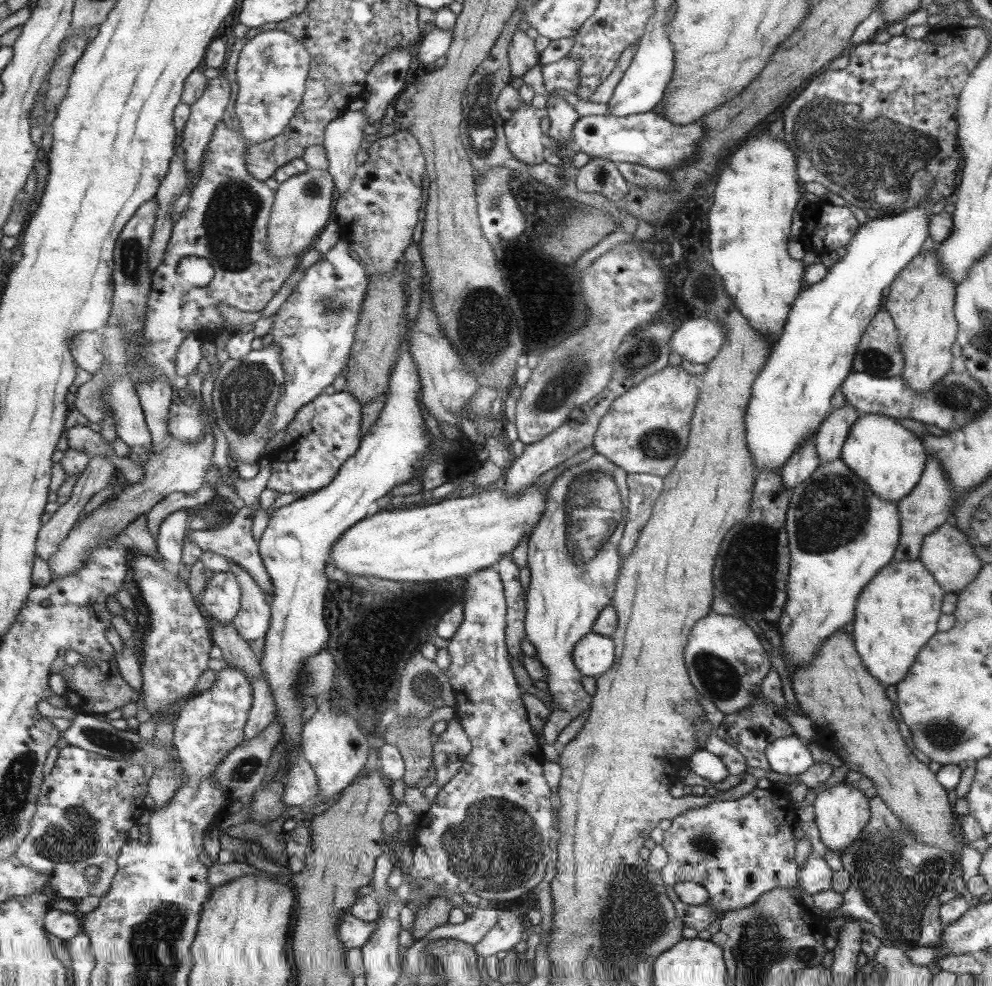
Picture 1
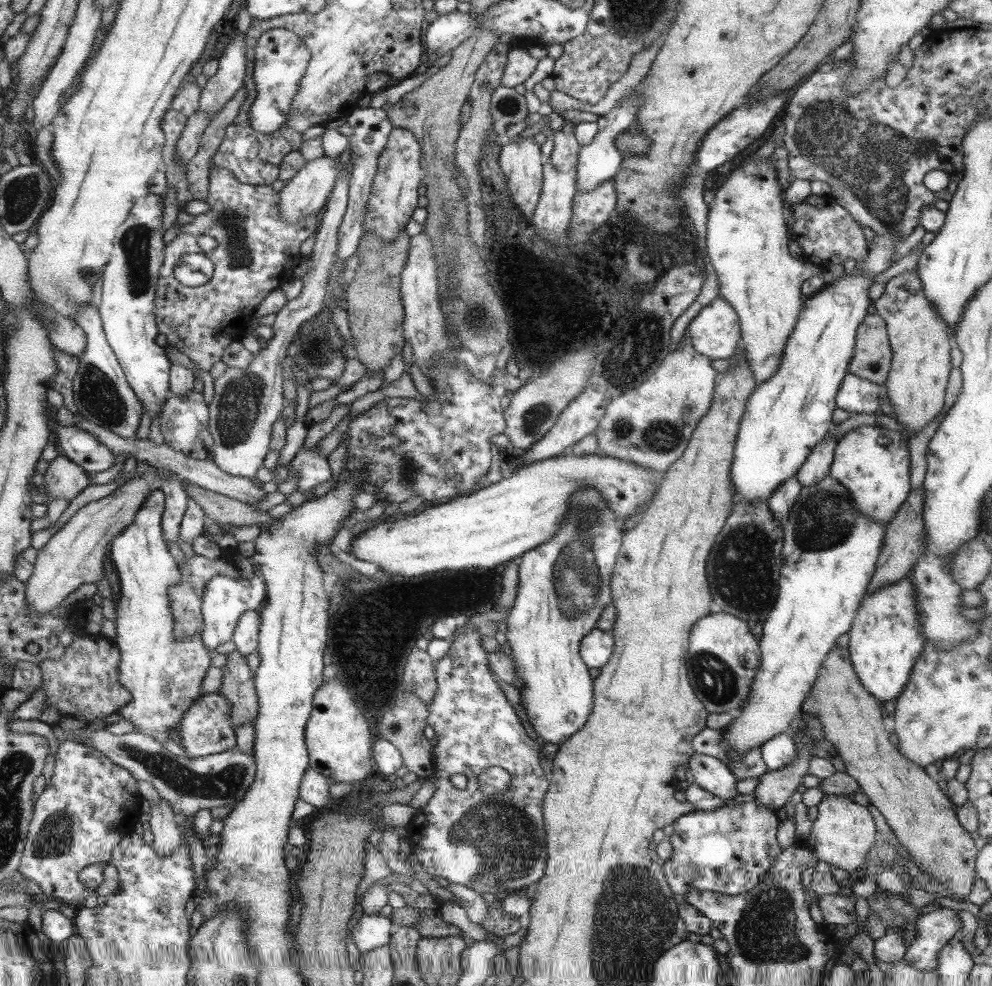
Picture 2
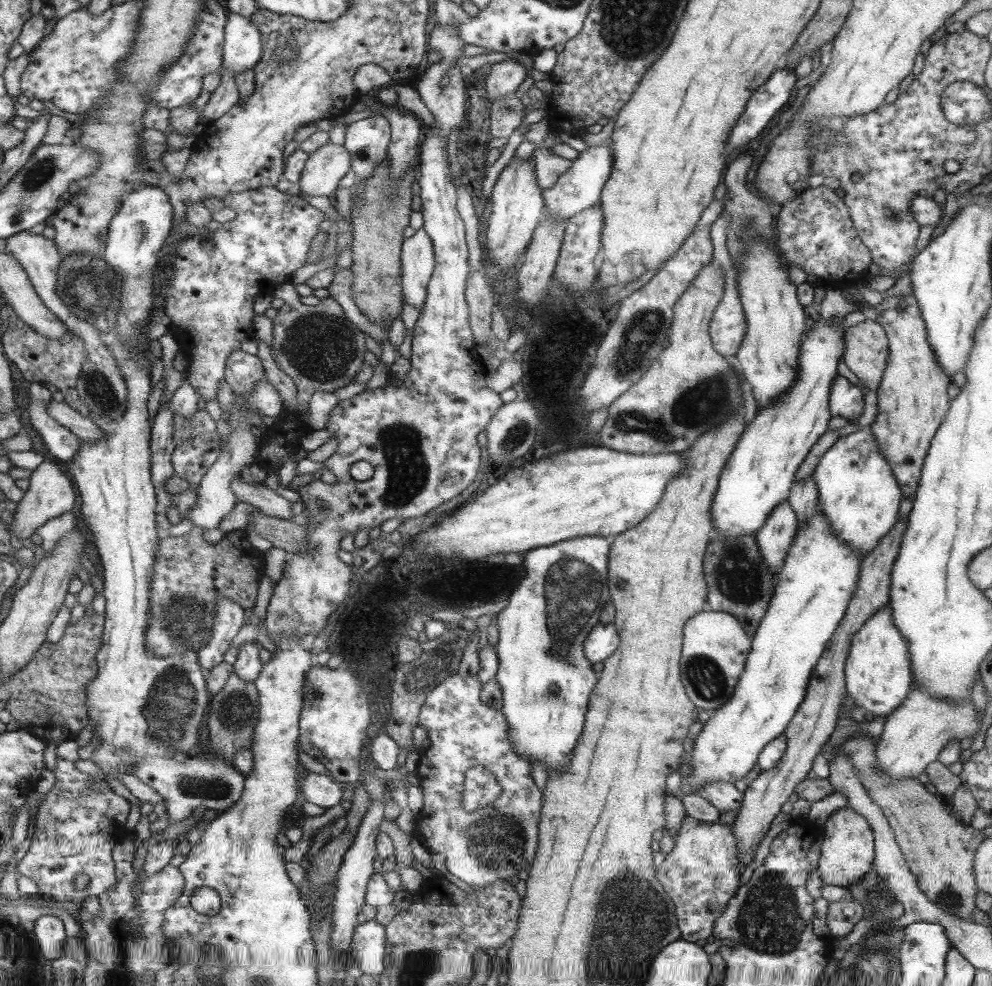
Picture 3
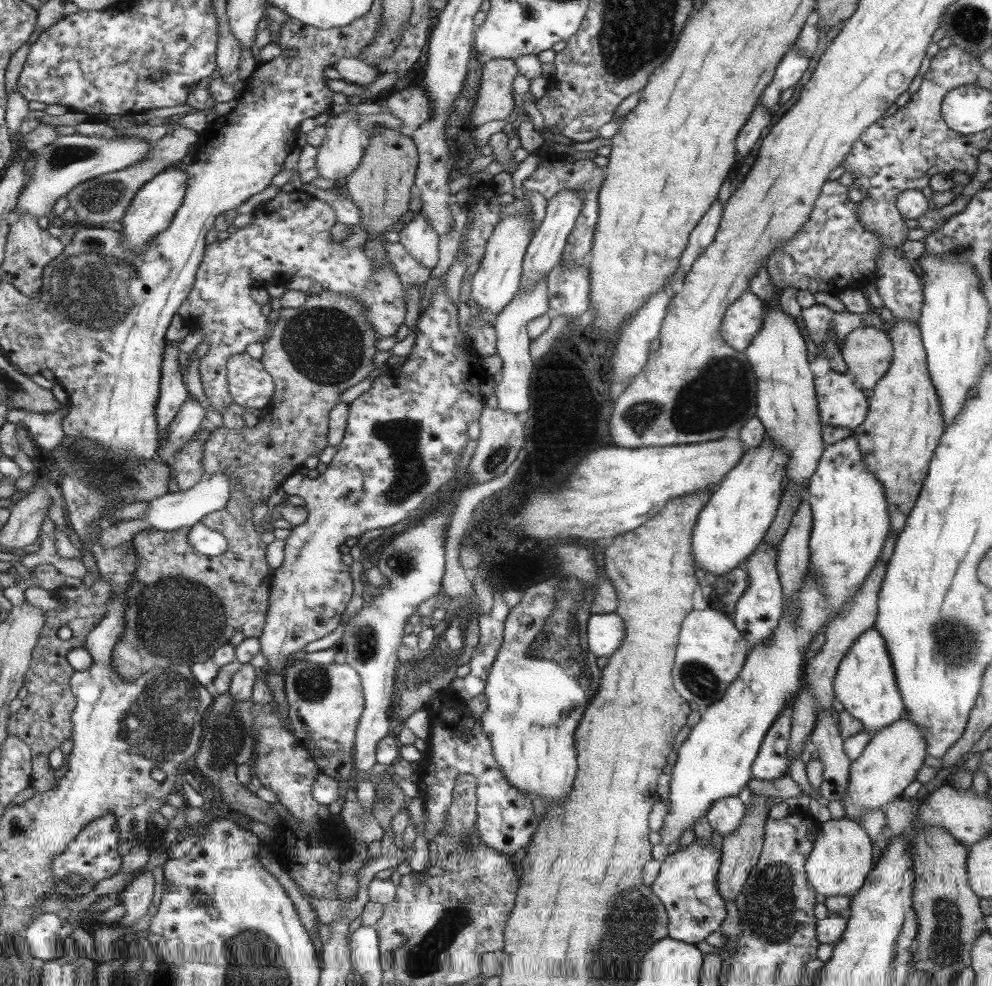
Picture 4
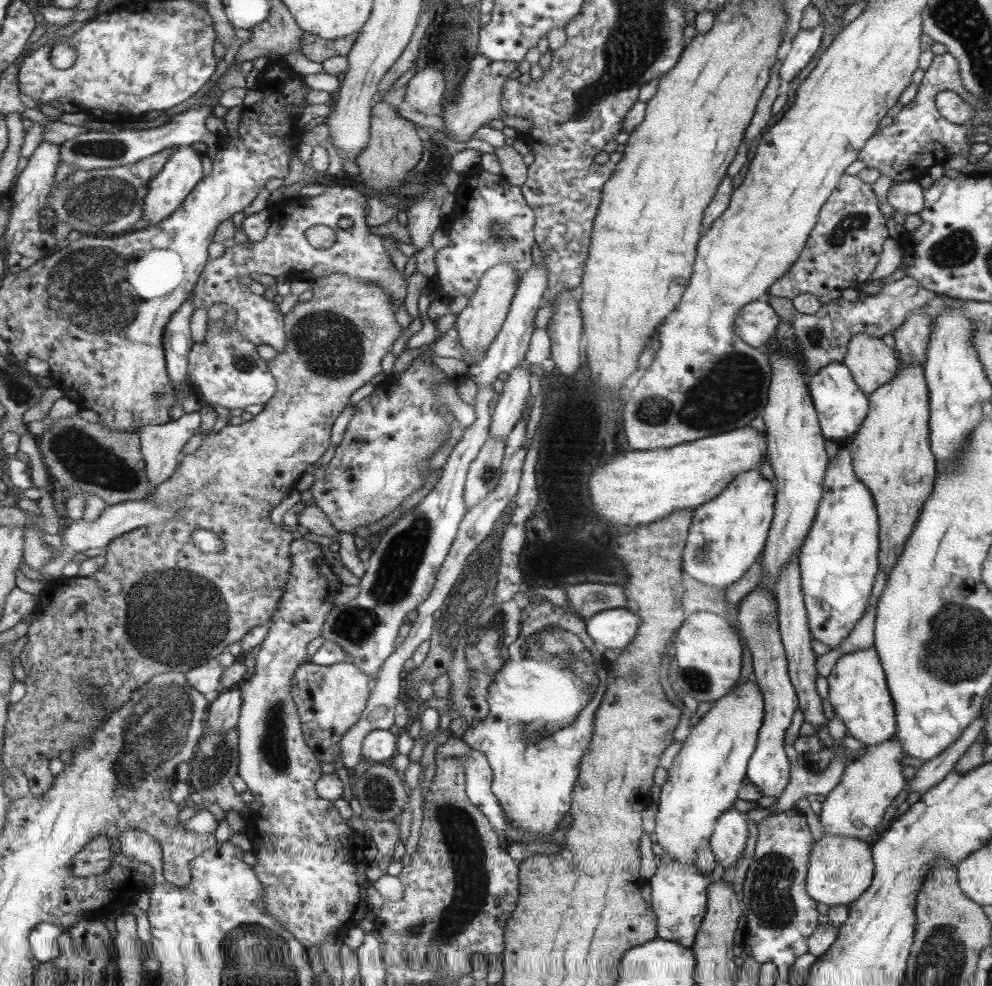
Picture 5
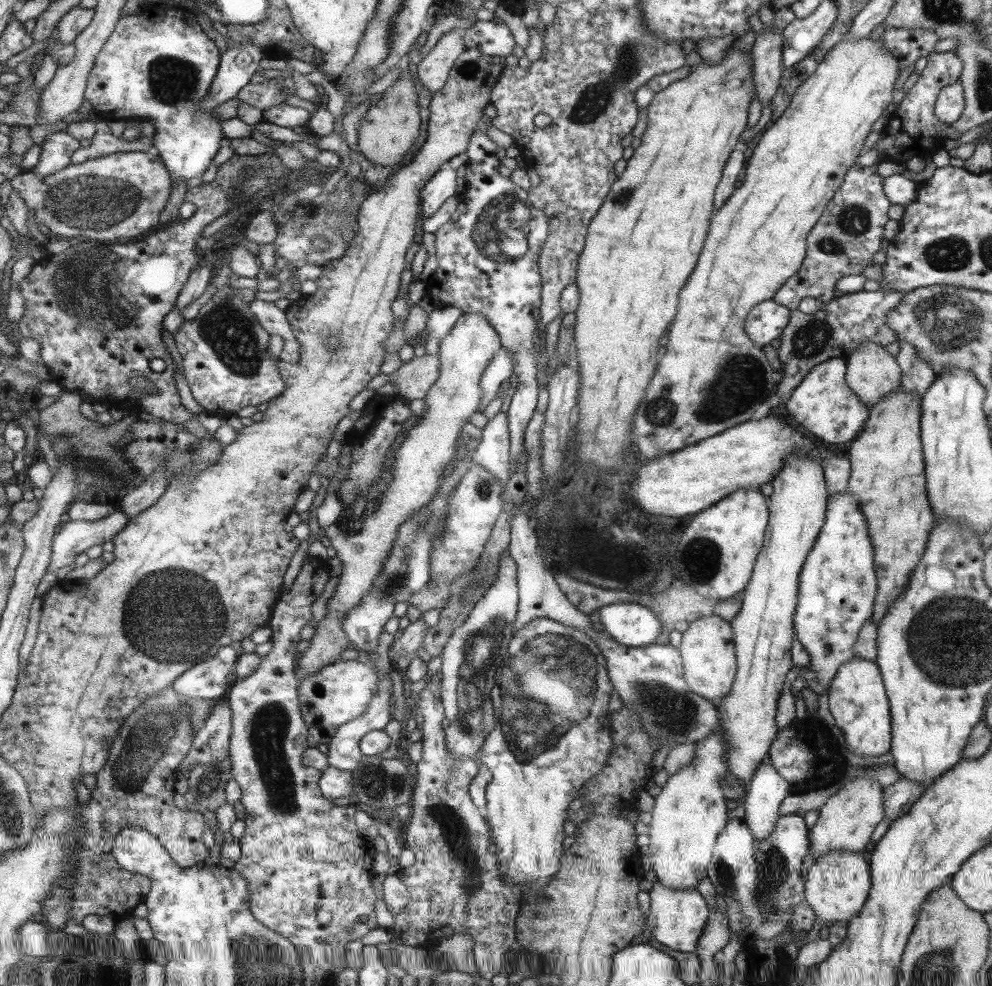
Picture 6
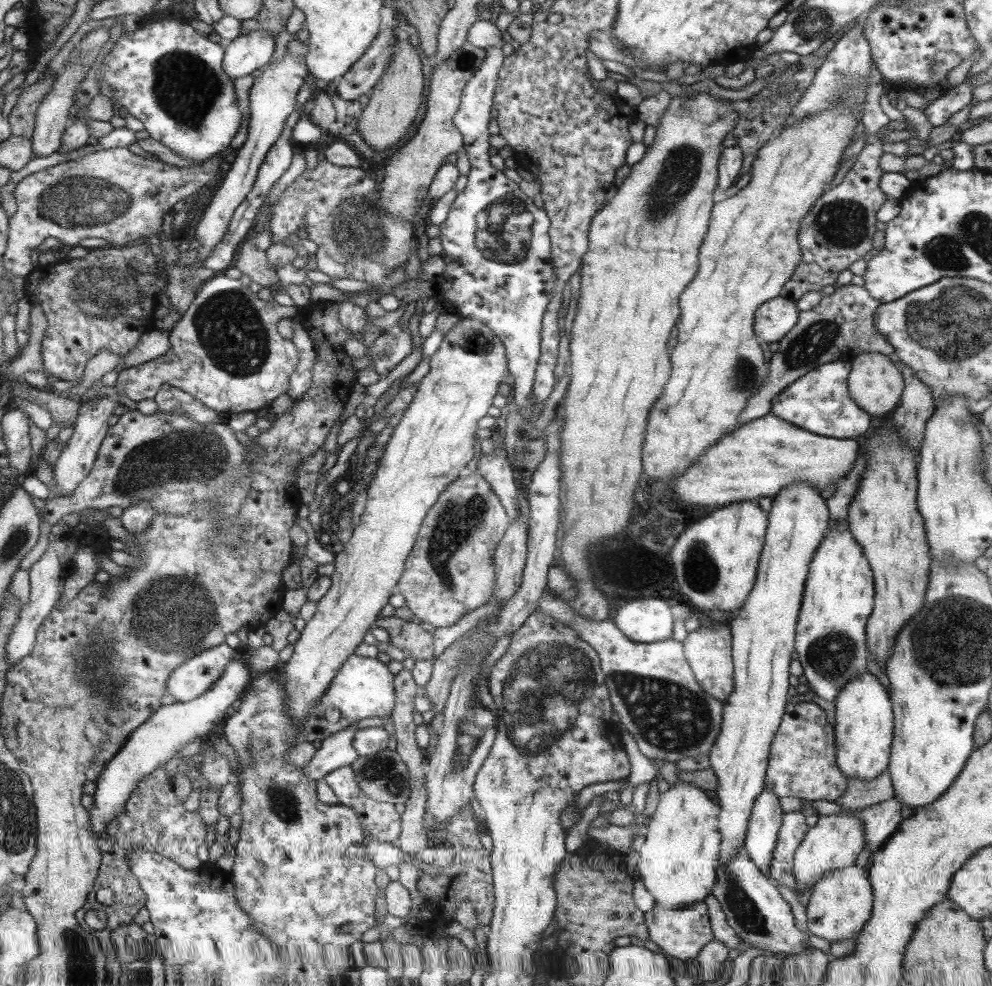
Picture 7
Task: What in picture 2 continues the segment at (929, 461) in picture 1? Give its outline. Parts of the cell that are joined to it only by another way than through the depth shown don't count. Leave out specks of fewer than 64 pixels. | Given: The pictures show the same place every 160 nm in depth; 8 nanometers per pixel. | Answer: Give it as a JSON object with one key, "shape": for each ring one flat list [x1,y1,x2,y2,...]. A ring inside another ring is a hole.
{"shape":[[922,486,913,492,909,492,909,496,896,512,894,518,884,525,883,548,880,550,879,558,877,558,876,571,873,572,872,579,869,580,867,593,873,593,877,589,889,587,889,585,901,581,912,570,914,562,923,556,923,500,924,490]]}

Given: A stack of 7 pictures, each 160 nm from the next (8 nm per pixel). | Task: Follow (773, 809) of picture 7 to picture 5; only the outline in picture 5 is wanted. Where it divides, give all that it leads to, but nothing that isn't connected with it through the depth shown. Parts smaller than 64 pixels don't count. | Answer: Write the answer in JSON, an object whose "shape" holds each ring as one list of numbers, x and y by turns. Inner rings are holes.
{"shape":[[755,588,753,593,743,599,737,613,740,636,745,639,751,653,754,683,759,688,764,702,764,718,756,734,756,748,749,757,745,776,762,796,777,798,781,796,790,775,790,762,784,751,783,734,798,708,796,689,793,688,791,677,788,675,787,657,780,642,774,595,765,589]]}

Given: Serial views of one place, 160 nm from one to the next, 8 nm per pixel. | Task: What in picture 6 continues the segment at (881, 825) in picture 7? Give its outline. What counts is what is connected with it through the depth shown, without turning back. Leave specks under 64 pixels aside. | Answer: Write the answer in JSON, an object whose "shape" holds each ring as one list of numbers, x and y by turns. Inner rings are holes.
{"shape":[[902,777,882,788,883,817,889,824,898,819,901,816,901,805,914,803,924,790,924,784,917,784]]}

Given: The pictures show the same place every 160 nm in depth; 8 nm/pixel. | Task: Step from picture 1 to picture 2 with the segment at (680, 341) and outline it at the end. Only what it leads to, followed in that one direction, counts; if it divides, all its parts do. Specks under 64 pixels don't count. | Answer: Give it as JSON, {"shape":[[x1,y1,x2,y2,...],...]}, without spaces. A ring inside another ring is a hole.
{"shape":[[716,296,688,322,685,341,710,361,731,359,740,346,739,317,732,305]]}

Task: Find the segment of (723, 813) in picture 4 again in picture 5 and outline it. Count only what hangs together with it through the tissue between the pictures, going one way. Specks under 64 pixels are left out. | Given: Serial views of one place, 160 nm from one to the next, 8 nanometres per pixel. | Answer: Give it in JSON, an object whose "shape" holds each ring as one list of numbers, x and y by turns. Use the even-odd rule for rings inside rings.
{"shape":[[733,807,720,816,709,838,709,849,721,868,731,866,740,858,747,843,748,830,744,814]]}

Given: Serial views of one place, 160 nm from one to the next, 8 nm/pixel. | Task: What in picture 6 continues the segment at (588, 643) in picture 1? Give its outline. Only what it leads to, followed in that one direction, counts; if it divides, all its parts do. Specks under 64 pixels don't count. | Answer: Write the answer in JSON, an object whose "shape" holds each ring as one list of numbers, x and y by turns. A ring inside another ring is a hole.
{"shape":[[609,604,597,610,601,630,617,644,628,647,648,646,661,632,657,616,641,604]]}

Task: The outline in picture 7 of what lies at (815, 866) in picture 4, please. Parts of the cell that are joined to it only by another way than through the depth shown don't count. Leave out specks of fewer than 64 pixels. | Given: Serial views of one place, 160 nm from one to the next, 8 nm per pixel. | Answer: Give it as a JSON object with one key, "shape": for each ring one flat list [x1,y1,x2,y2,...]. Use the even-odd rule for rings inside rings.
{"shape":[[853,866,830,870,812,887,807,900,806,926,813,936,832,942,855,939,868,922,871,910,871,887,867,882,866,870]]}

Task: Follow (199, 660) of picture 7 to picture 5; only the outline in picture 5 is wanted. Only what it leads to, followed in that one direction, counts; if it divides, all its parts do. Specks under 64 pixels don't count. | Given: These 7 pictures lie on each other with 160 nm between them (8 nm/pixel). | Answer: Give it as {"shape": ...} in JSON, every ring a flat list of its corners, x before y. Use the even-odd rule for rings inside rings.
{"shape":[[226,650,211,662,186,673,186,679,201,694,213,698,224,691,222,679,234,662,235,657]]}

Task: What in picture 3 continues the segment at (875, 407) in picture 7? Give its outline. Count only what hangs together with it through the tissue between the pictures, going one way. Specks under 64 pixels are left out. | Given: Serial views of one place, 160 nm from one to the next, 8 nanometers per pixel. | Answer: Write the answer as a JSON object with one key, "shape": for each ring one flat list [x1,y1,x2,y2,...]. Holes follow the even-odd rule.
{"shape":[[865,319,842,334,842,360,869,390,877,390,887,367,887,339,877,321]]}

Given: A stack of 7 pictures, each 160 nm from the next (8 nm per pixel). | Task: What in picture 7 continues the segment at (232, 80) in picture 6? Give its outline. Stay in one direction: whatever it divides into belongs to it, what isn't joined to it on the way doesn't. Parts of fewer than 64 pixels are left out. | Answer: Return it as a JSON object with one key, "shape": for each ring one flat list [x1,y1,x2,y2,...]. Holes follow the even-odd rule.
{"shape":[[254,30,239,35,226,47,224,67,233,80,250,75,269,63,273,54,274,36,266,30]]}

